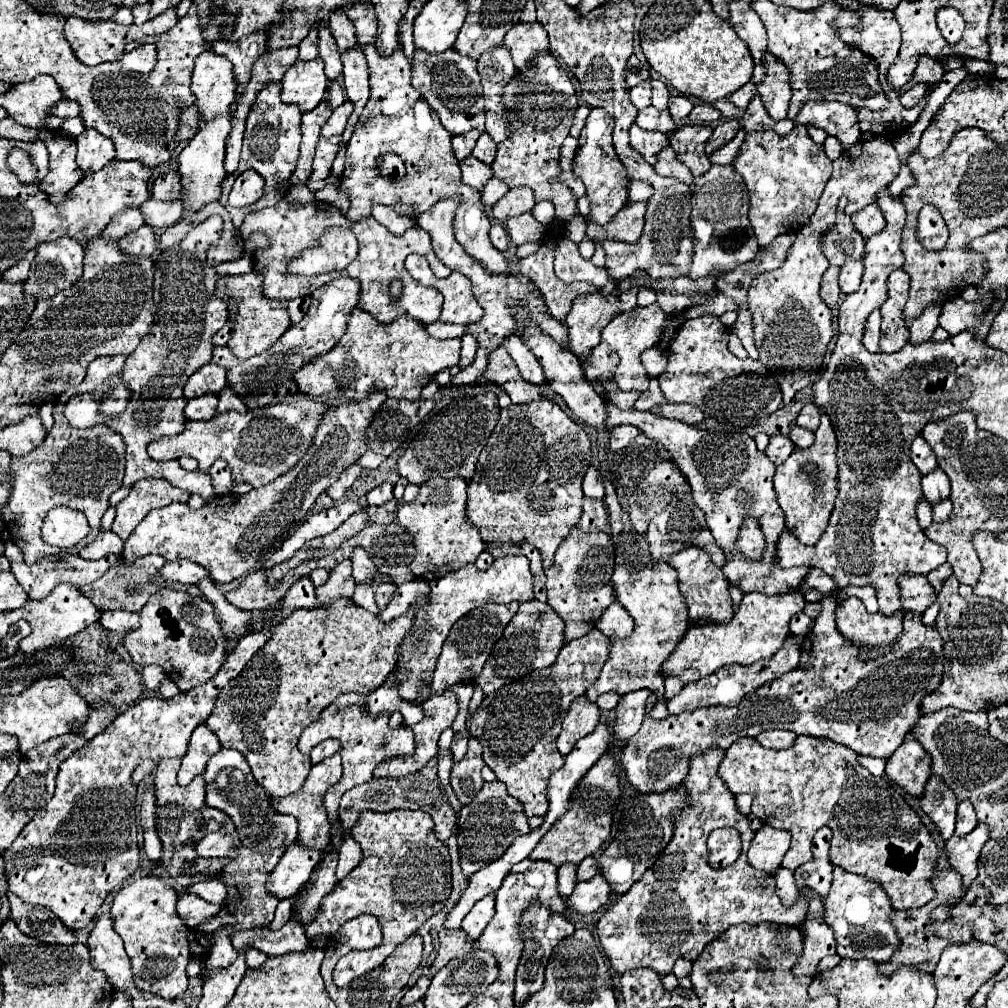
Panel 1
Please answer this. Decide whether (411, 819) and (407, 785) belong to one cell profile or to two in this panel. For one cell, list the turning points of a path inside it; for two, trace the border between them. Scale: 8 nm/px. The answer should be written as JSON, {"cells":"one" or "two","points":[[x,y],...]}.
{"cells":"two","points":[[349,831],[358,821],[361,811],[384,813],[397,809],[422,810],[422,812],[427,812],[432,817],[435,824],[436,838],[445,843]]}

